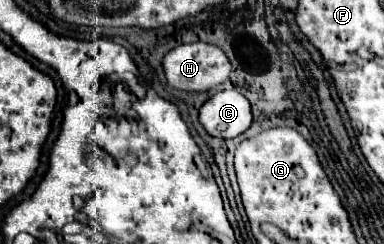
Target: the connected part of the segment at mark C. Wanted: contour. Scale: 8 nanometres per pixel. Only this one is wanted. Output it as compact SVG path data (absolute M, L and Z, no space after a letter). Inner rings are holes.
M236 89L218 91L202 105L200 123L214 137L238 137L252 123L250 101Z

